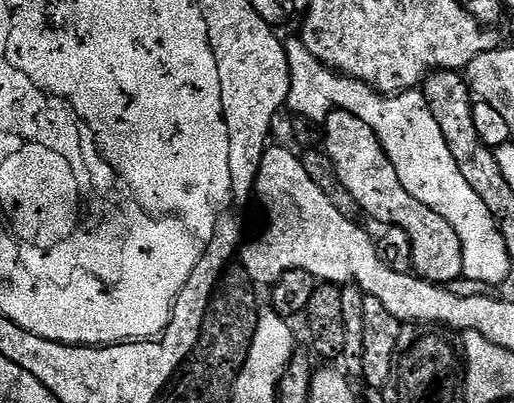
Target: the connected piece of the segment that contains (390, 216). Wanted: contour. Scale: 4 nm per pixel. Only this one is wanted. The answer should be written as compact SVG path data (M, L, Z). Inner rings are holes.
M333 110L324 123L326 129L326 146L324 153L332 160L336 168L336 176L340 176L340 184L352 192L352 200L356 200L359 211L376 221L383 227L399 226L408 232L408 240L412 244L414 257L413 269L417 277L427 278L430 282L449 284L462 277L464 268L464 252L460 248L460 236L456 236L456 228L444 220L428 204L420 204L400 184L400 176L396 176L396 168L390 157L384 152L376 132L360 116L352 116L352 112Z

